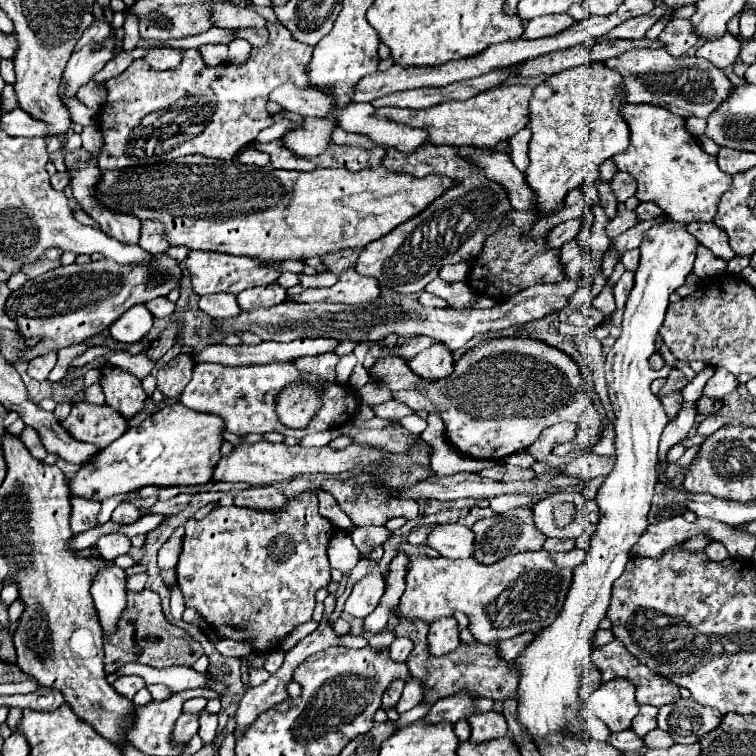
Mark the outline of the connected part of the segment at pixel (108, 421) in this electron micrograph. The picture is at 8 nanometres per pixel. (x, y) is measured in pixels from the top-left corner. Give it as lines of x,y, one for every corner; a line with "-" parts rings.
75,403
69,417
61,425
77,439
105,449
127,431
127,419
107,405

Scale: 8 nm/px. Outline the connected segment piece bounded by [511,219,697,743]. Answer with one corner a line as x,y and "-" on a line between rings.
671,219
651,227
639,247
641,261
635,271
635,287
631,289
625,305
621,335
611,347
605,363
609,399
615,407
617,465
605,477
597,493
601,519
591,535
591,549
587,557
573,569
573,581
561,613
549,627
535,635
533,643
527,643
515,661
511,661
511,669
519,675
515,697
517,723
525,729
533,743
553,735
557,729
573,735
583,735
585,729
579,697
581,663
595,647
595,633
607,613
613,581
621,577
629,561
631,547
639,541
641,533
649,525
647,515
657,485
657,445
665,425
669,423
659,397
649,389
653,379
667,377
667,373
653,371
649,367
649,357
655,353
655,339
665,319
669,295
681,287
687,275
693,271
695,247
697,239
689,235
685,225

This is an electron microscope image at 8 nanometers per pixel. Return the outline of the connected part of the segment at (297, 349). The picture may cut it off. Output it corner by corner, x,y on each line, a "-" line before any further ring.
295,339
291,343
261,341
259,345
207,345
195,355
197,363
221,363
221,365
267,365
267,363
287,363
303,355
321,355
335,351
339,341
335,339

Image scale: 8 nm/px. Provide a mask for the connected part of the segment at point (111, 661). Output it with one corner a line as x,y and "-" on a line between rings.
141,591
127,595
127,607
123,619
119,621
119,629
111,639
105,639
105,673
115,673
121,665
139,661
151,667
171,667
171,665
187,665
191,667
203,655
201,643
197,643
187,631
169,623
161,609
161,599
155,591

